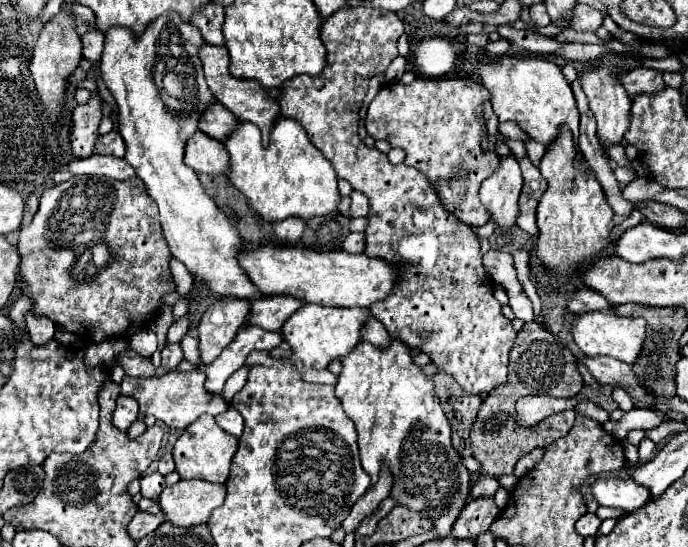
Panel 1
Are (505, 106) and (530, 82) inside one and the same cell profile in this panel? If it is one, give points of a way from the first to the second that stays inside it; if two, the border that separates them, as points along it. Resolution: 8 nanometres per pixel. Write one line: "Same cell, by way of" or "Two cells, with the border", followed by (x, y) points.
Same cell, by way of (515, 91)

